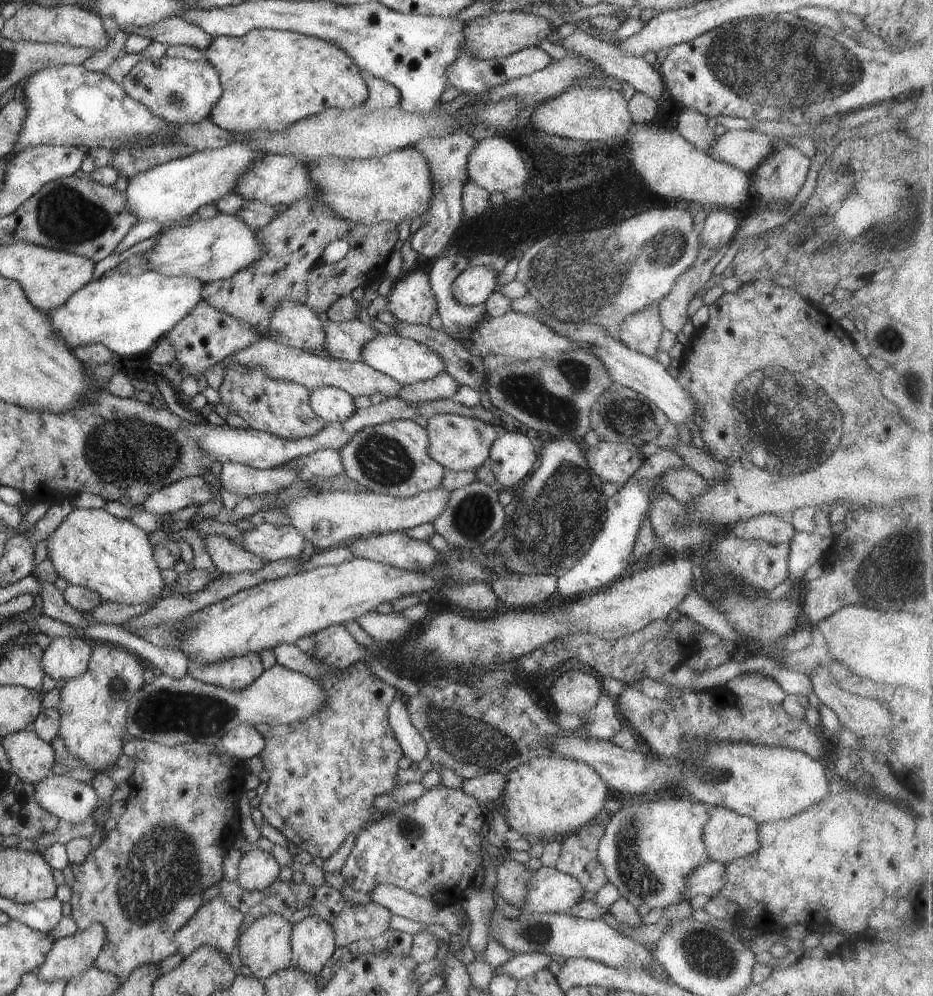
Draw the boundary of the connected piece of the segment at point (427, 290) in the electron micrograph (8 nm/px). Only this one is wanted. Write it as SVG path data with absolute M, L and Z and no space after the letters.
M422 270L405 272L396 279L387 298L388 310L397 320L413 325L428 325L437 309L429 274Z

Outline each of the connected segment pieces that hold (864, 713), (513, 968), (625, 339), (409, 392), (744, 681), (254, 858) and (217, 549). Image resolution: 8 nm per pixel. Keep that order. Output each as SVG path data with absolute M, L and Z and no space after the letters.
M816 665L816 668L809 674L809 677L812 681L813 691L821 704L834 710L842 726L846 726L848 730L852 730L858 736L877 736L880 738L890 734L892 716L886 705L878 704L878 702L868 697L842 690L838 685L838 681L831 675L828 665Z
M524 953L513 955L508 962L498 968L493 968L493 976L507 974L516 977L518 980L533 975L538 971L548 969L553 956L542 953Z
M658 302L627 316L615 336L628 348L656 358L654 355L659 350L658 342L663 330Z
M444 370L434 378L404 385L394 397L400 397L412 404L436 399L452 399L461 386L451 374Z
M759 672L740 673L724 686L737 696L748 695L779 705L787 695L776 680Z
M252 849L239 859L236 884L249 891L262 890L277 880L281 869L271 852Z
M208 535L203 541L215 568L222 573L256 572L266 564L262 557L238 548L224 535Z

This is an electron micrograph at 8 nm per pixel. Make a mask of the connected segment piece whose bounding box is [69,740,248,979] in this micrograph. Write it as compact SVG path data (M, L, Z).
M137 740L135 744L136 768L130 776L130 793L123 802L125 811L116 818L117 825L113 830L104 831L103 836L107 839L102 839L99 846L89 851L84 862L80 864L71 864L74 873L74 883L71 887L71 916L77 922L77 927L82 930L92 923L100 923L104 925L107 937L100 954L96 957L95 965L104 972L111 972L118 978L127 978L129 974L138 968L141 964L160 964L162 960L172 956L178 952L178 944L173 939L175 932L182 928L191 916L196 914L196 911L204 903L204 892L211 885L220 882L224 878L222 874L222 860L227 854L228 836L236 836L241 830L238 828L238 801L243 792L243 784L248 772L244 763L233 756L221 755L216 752L216 745L204 745L202 743L184 743L173 747L165 747L164 745L152 742Z

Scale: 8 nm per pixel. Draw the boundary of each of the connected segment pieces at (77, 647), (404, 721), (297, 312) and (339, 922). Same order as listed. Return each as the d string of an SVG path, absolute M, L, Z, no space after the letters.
M54 637L43 647L42 668L56 681L82 676L87 671L93 647L94 643L83 637Z
M401 693L394 697L394 700L390 703L388 722L392 727L397 743L402 747L404 756L411 758L414 765L427 756L426 741L414 728Z
M281 300L271 312L266 337L301 351L321 350L325 343L323 322L307 305Z
M370 901L349 906L333 920L335 946L343 947L360 939L371 939L386 932L392 913L388 908Z

